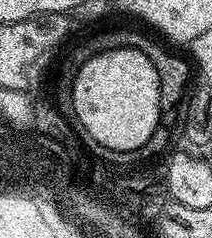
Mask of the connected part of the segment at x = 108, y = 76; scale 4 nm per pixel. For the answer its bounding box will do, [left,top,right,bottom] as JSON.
[71,46,160,150]

